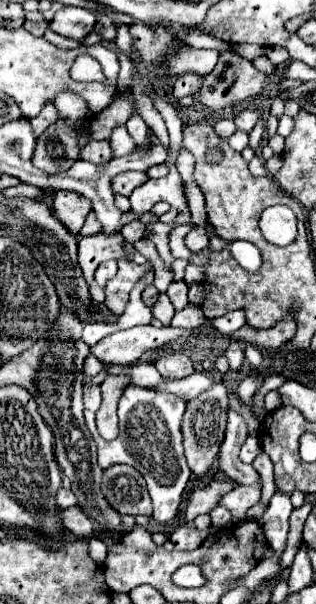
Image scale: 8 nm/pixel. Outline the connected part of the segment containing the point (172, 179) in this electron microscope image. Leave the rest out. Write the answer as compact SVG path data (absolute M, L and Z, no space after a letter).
M169 146L169 158L165 160L165 166L169 168L169 174L159 180L147 180L143 186L135 188L129 196L131 210L133 212L149 212L155 202L165 200L171 204L171 208L183 212L187 208L187 200L181 188L181 176L177 172L175 160L179 156L179 150L175 146Z

